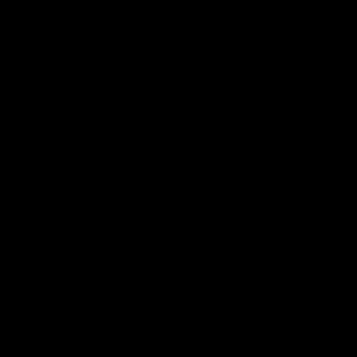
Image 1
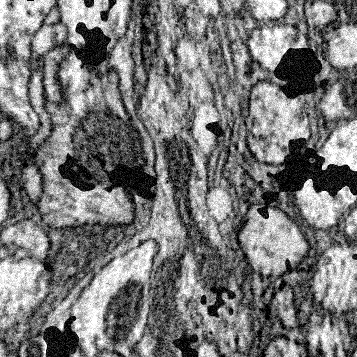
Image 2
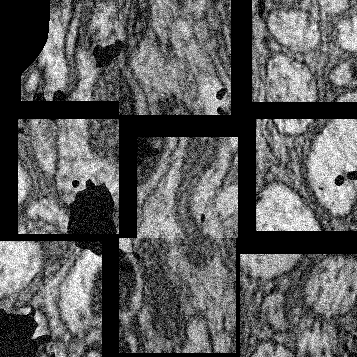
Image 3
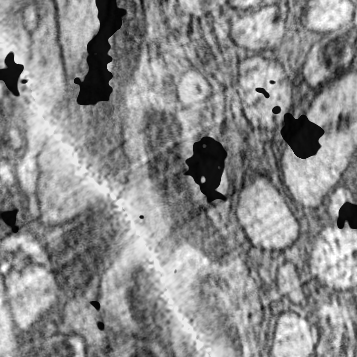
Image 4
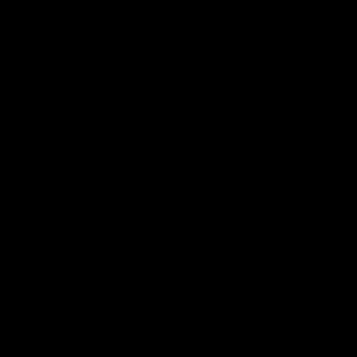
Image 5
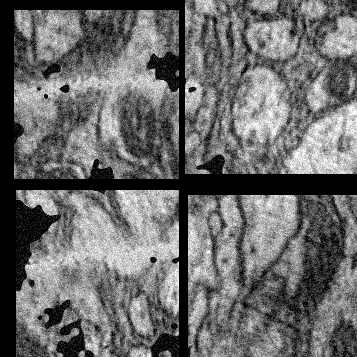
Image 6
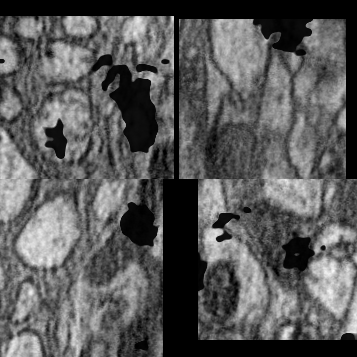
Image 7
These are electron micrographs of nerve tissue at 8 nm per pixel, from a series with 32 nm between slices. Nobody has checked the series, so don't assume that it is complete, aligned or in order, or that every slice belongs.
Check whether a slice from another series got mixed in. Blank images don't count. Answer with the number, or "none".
none

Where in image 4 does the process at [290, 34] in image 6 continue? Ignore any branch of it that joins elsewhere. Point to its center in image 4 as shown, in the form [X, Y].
[261, 30]

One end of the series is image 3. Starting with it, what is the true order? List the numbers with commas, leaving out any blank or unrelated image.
3, 2, 7, 4, 6

